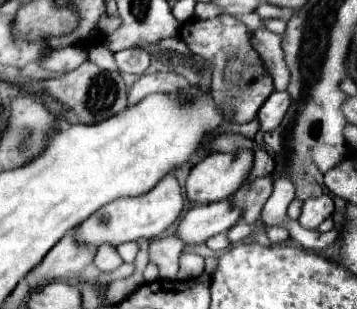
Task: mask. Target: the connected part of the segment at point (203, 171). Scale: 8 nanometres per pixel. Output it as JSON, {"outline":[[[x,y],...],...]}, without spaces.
{"outline":[[[214,152],[198,162],[186,180],[186,198],[198,204],[228,200],[250,170],[250,152],[222,154]]]}

